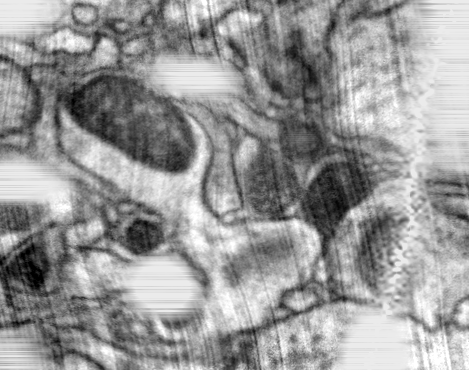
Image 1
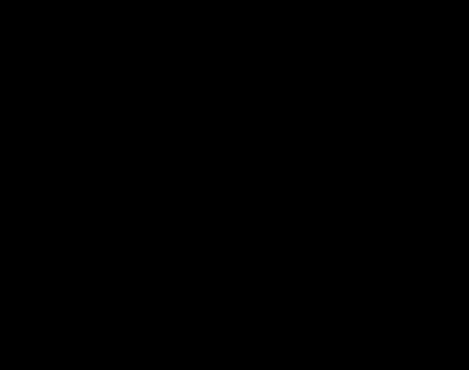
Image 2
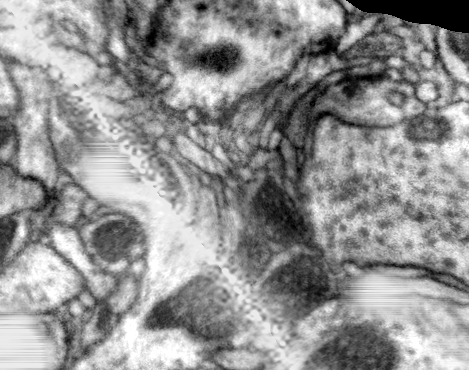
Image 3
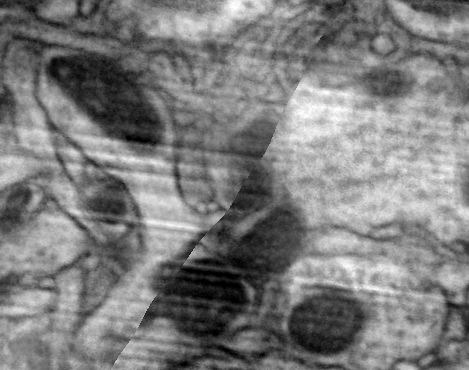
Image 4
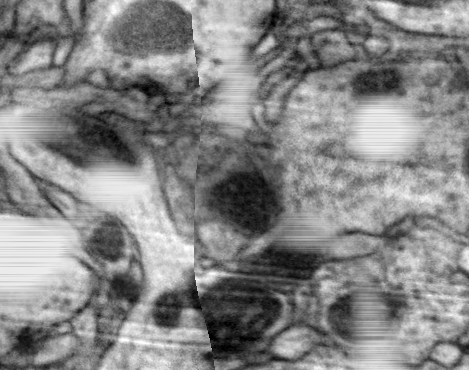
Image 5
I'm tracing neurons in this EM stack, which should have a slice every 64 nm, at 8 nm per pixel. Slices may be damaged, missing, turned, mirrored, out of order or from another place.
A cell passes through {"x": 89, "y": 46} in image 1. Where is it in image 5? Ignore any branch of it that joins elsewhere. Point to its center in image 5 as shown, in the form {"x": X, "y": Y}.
{"x": 39, "y": 56}

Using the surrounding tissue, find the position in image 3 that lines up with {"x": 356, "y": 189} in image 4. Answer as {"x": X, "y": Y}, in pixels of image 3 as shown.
{"x": 380, "y": 231}

